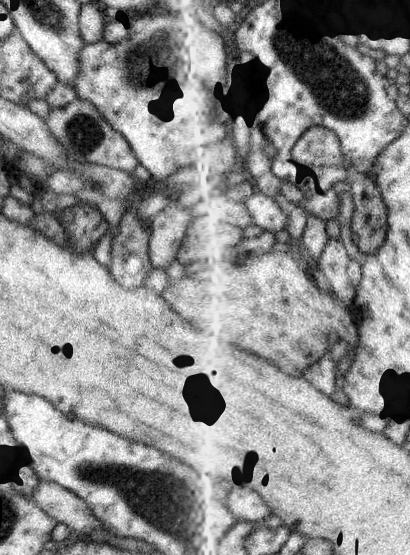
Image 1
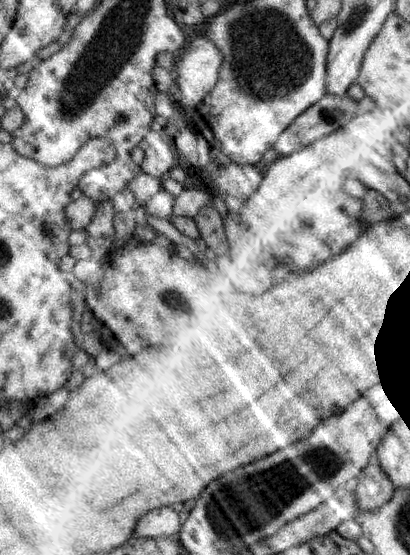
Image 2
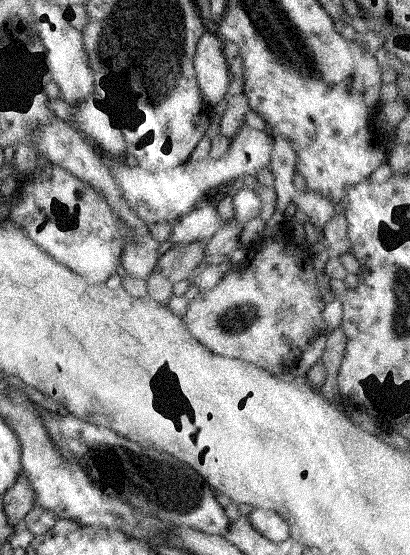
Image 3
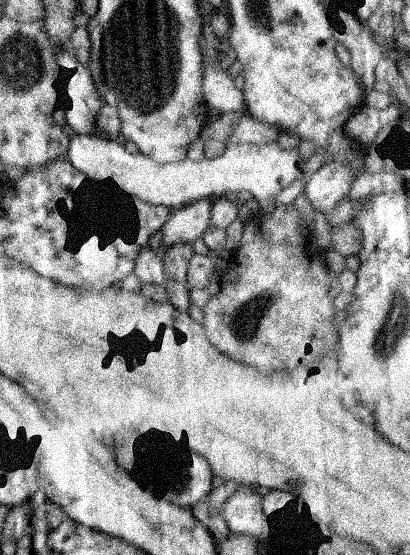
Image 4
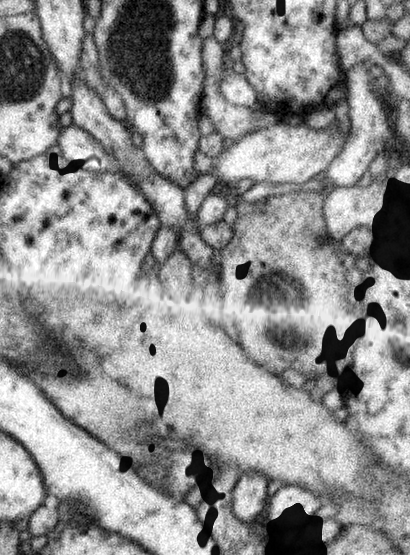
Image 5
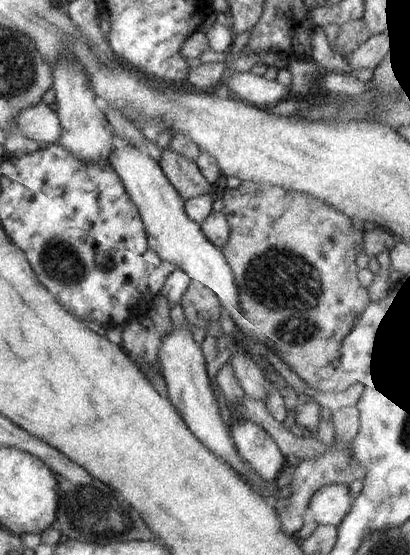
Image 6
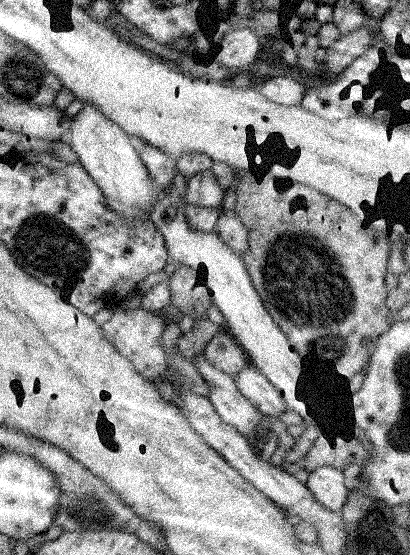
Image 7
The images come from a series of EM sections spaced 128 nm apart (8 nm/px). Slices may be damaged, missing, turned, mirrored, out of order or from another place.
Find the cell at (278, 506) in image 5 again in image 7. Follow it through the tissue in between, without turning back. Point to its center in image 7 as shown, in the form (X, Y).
(330, 487)

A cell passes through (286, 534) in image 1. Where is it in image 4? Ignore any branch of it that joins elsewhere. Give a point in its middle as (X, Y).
(244, 512)

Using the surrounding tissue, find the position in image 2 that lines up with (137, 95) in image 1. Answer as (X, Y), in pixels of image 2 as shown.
(286, 89)

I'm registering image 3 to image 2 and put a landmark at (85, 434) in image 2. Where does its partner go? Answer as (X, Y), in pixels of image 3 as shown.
(323, 443)

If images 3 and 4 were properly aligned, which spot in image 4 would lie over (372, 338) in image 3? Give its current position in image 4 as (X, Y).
(365, 342)

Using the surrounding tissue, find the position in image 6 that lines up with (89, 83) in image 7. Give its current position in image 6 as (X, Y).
(79, 82)

